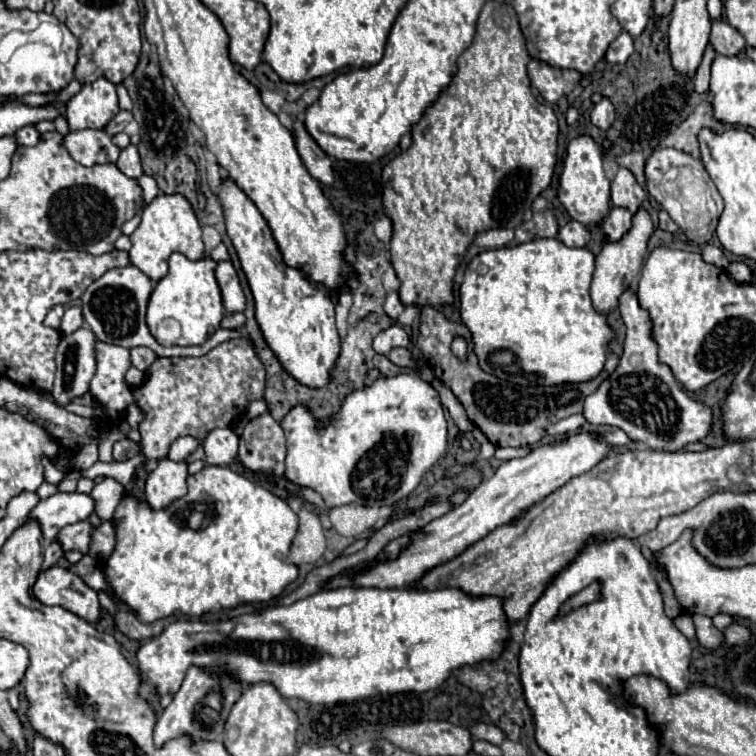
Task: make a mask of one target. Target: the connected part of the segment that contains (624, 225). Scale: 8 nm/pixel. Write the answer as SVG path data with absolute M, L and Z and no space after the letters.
M613 208L605 222L601 224L603 234L609 238L609 242L619 240L629 228L631 228L631 218L633 214L627 208Z

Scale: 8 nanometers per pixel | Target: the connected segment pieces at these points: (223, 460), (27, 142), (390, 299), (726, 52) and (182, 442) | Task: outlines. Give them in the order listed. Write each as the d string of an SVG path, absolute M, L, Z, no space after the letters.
M217 428L207 434L203 448L207 454L209 464L231 464L233 458L237 458L237 444L239 436L231 428Z
M23 126L23 130L15 132L15 140L19 146L35 146L39 142L39 132L35 126Z
M389 292L389 294L387 294L383 308L385 308L385 314L387 314L391 320L397 320L397 316L405 310L405 306L401 304L397 292Z
M715 20L711 26L711 40L709 40L715 48L717 54L721 56L735 56L739 52L743 52L747 48L745 38L727 22L723 20Z
M183 436L183 438L177 438L173 444L171 444L171 450L169 450L169 456L173 462L181 462L185 460L191 452L195 452L195 448L199 446L199 442L191 436Z

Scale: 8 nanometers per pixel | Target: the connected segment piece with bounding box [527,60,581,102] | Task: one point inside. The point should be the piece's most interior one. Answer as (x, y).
(552, 83)

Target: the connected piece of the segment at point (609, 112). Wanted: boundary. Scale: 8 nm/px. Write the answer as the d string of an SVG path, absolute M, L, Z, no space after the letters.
M603 98L599 104L595 104L593 112L591 112L591 122L599 128L599 130L609 130L611 124L615 120L615 108L611 104L609 98Z

